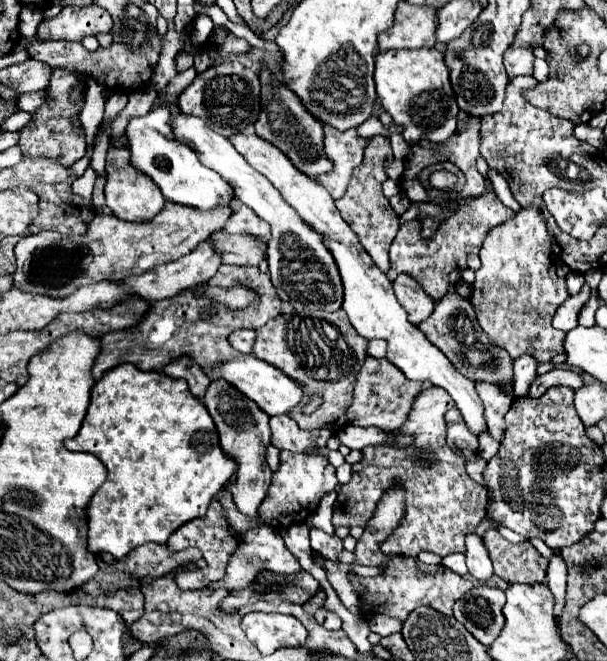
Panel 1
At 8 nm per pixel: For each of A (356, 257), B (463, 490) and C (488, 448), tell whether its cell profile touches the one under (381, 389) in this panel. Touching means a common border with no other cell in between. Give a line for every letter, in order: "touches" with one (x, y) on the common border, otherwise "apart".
A: touches (404, 373)
B: touches (411, 407)
C: apart

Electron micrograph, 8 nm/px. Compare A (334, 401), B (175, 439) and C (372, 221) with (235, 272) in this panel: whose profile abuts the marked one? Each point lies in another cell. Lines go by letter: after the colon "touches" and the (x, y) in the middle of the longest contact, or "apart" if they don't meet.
A: touches (268, 320)
B: touches (133, 366)
C: apart

